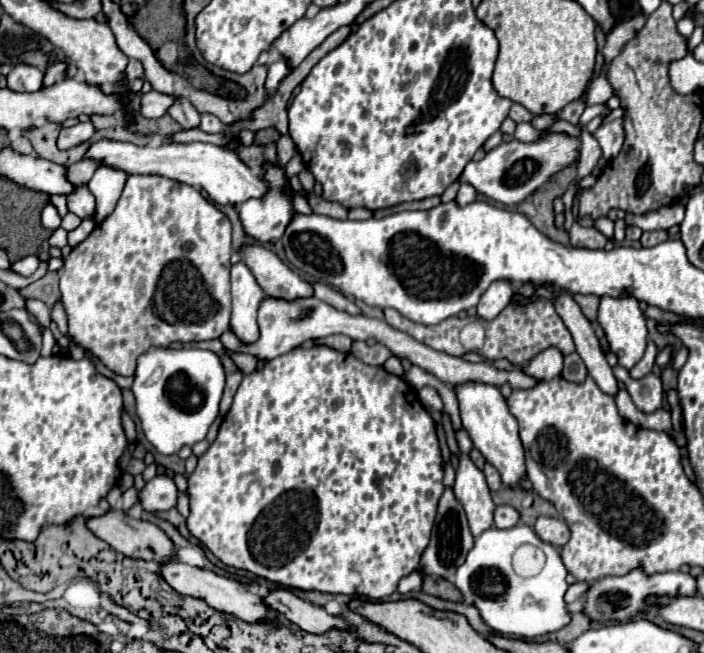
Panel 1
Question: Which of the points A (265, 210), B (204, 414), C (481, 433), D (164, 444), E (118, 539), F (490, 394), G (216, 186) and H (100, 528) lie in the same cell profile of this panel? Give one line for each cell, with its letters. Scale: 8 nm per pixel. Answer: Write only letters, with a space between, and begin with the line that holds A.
A
B D
C F
E H
G

